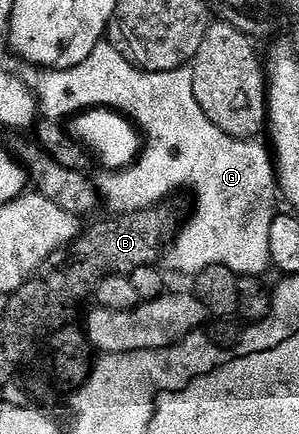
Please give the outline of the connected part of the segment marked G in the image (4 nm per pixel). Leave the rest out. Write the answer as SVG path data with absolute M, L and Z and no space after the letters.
M102 43L95 47L95 51L91 51L91 55L87 55L87 59L83 59L83 63L79 63L70 69L47 69L44 67L33 67L28 70L29 74L24 74L23 80L26 85L33 91L33 96L37 99L37 107L40 116L47 121L64 122L66 119L72 118L76 114L84 113L89 109L112 109L116 113L120 113L125 118L134 123L137 129L143 134L143 148L140 156L131 166L116 171L106 172L101 178L96 178L95 185L99 190L100 196L103 198L103 205L106 205L113 215L122 213L134 213L135 211L143 211L151 208L152 205L160 205L166 200L168 193L173 193L176 189L190 189L193 197L197 202L193 205L193 214L189 217L189 222L180 226L179 232L174 236L171 244L167 249L167 261L169 257L169 265L177 273L190 273L196 275L205 270L209 265L225 265L231 271L235 271L239 275L247 277L260 278L261 273L265 273L271 269L272 255L271 244L268 242L271 234L271 225L275 216L273 208L277 205L277 197L279 201L277 175L275 172L275 161L271 156L270 150L265 149L260 144L260 140L240 141L231 135L227 135L223 131L219 131L219 127L215 127L215 123L211 123L211 119L207 119L207 115L203 115L203 107L199 107L199 103L195 99L195 91L193 90L193 71L192 68L182 67L172 69L166 73L147 73L143 69L136 69L127 59L123 59L123 55L119 55L119 51L115 51L115 47L108 43Z

